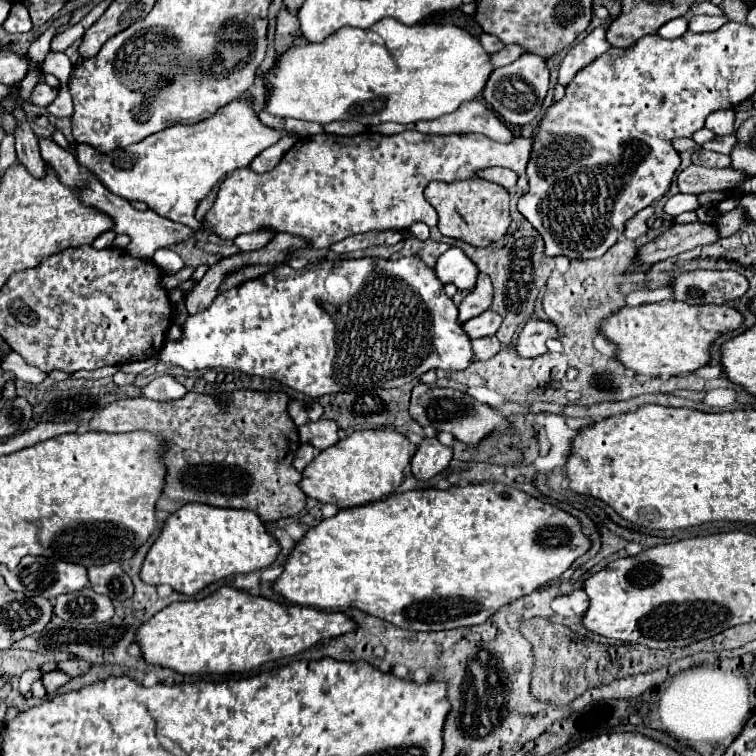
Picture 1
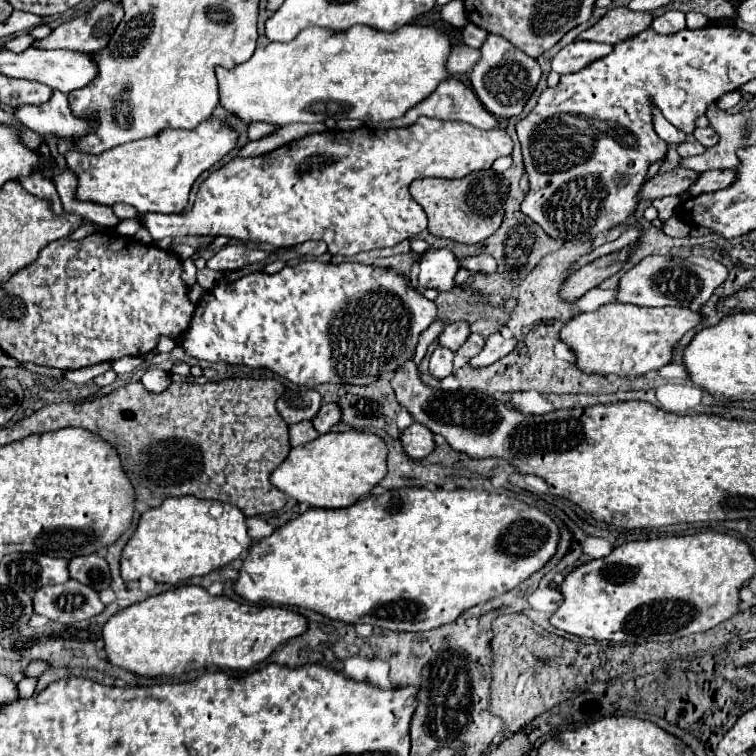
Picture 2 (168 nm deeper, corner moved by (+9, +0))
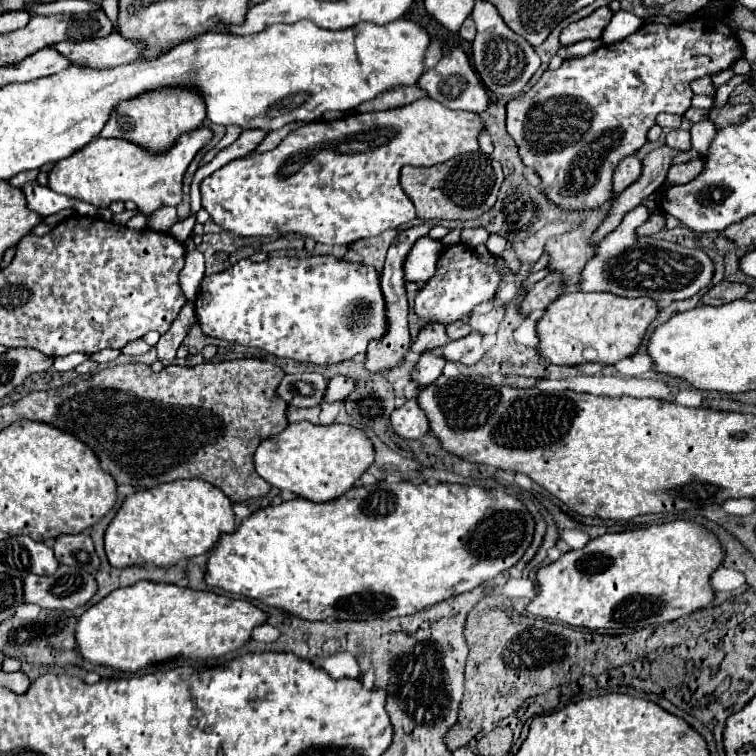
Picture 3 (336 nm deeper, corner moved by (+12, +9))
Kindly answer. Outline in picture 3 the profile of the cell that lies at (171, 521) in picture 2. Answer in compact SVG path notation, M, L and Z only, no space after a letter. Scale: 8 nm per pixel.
M176 480L128 496L104 534L104 548L114 568L138 564L168 568L210 552L222 534L234 530L232 502L222 490L204 480Z

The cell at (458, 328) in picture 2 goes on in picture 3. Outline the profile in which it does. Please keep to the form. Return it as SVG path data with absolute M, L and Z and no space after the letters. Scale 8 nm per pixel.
M426 324L422 328L422 332L418 334L418 338L412 342L412 350L422 354L424 350L434 350L440 348L448 342L448 334L446 334L446 324Z

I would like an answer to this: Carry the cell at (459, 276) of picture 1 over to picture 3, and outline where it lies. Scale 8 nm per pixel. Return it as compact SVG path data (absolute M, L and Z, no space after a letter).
M428 236L420 238L412 246L412 252L408 254L408 260L404 262L406 280L416 284L426 284L436 274L440 254L442 254L442 242L432 240Z

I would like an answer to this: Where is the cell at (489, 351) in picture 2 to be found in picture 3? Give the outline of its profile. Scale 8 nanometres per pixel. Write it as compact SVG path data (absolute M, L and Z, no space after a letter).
M472 332L466 338L448 342L448 346L442 346L442 356L450 362L460 362L464 366L472 366L476 364L484 354L484 336L480 332Z

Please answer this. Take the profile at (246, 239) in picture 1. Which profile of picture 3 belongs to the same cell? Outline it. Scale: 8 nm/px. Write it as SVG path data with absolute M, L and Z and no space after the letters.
M192 250L186 254L186 266L180 272L180 286L188 296L188 302L194 302L202 276L204 276L204 254Z

